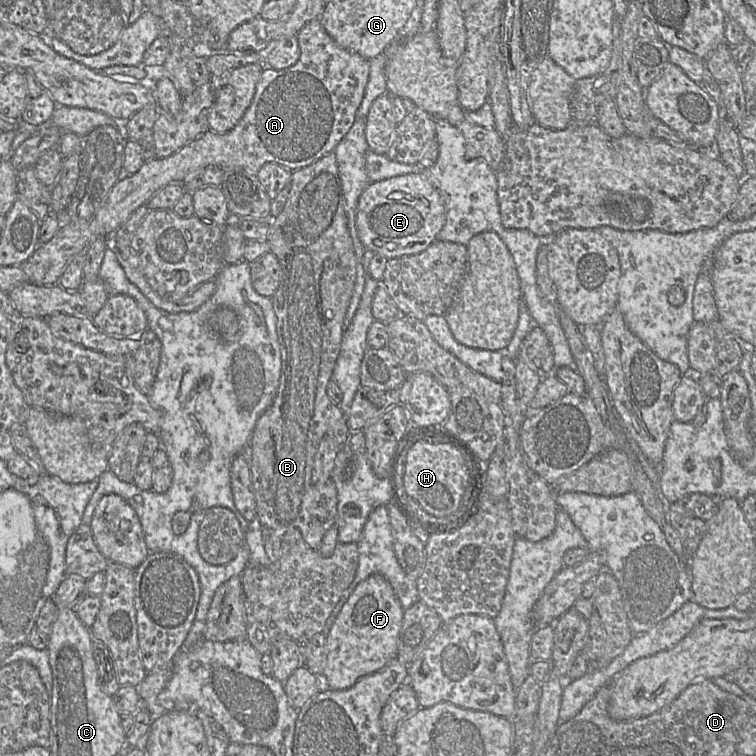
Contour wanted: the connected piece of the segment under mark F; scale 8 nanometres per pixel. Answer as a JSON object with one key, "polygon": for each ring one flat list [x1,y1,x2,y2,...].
{"polygon":[[373,574,360,582,337,615,326,637,326,666,322,675,330,689,345,690,361,678,384,669,396,658,398,637,404,609,390,583,381,575]]}

